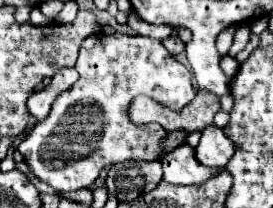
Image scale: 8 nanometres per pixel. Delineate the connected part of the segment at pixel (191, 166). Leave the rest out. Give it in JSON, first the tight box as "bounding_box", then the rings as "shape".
{"bounding_box":[163,144,221,184],"shape":[[[181,144],[171,150],[163,160],[163,180],[169,184],[201,184],[207,178],[213,178],[221,168],[209,168],[199,164],[195,150],[189,144]]]}

